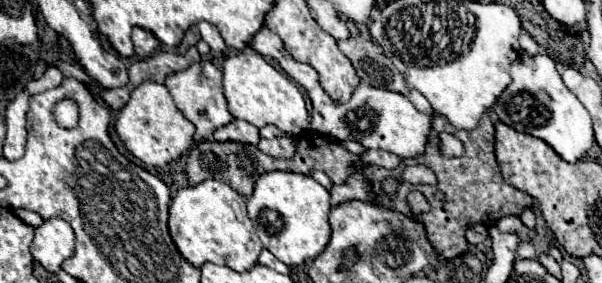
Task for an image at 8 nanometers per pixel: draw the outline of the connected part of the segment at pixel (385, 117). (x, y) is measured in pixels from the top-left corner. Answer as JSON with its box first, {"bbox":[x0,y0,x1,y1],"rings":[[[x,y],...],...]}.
{"bbox":[250,25,432,159],"rings":[[[266,25],[254,35],[250,47],[260,55],[276,59],[278,65],[308,91],[308,97],[312,99],[312,131],[324,137],[332,137],[336,141],[356,141],[366,149],[384,149],[398,155],[400,159],[410,159],[426,151],[426,143],[432,131],[432,115],[418,111],[408,97],[388,89],[376,89],[372,85],[360,83],[348,103],[334,105],[326,91],[320,87],[318,73],[308,63],[300,63],[298,59],[294,59],[286,51],[282,39],[270,29],[266,29]]]}

